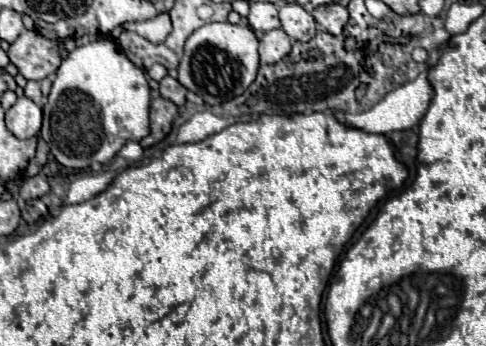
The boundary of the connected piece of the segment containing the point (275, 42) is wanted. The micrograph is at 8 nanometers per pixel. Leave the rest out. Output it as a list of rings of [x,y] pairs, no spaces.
[[[270,30],[260,36],[262,62],[280,62],[284,58],[284,48],[290,48],[290,38],[284,30]]]

